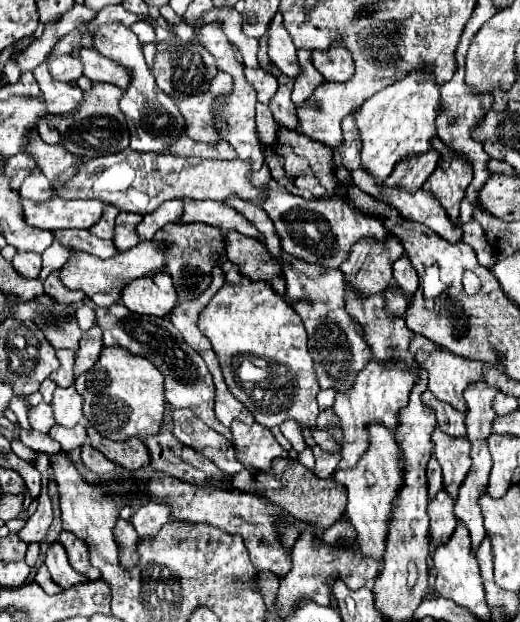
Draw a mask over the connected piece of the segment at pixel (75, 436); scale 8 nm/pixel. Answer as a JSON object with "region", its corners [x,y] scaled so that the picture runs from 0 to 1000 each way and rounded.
{"region":[[[146,682],[142,688],[123,688],[123,685],[104,685],[96,695],[92,695],[96,704],[104,704],[108,711],[115,711],[119,717],[119,727],[138,727],[146,720],[154,720],[162,711],[165,711],[165,688],[158,682]]]}

